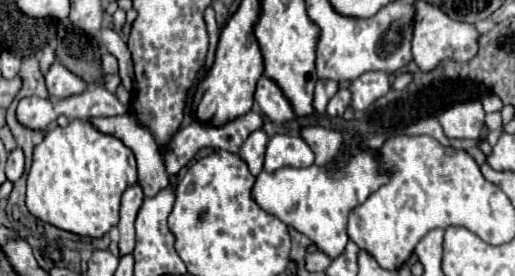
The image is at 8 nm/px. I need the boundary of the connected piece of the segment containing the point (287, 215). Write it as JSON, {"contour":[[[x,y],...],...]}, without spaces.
{"contour":[[[349,147],[349,157],[339,157],[331,167],[311,165],[303,169],[283,167],[273,173],[261,171],[255,177],[251,197],[261,209],[307,235],[319,251],[335,259],[339,253],[343,253],[347,243],[349,211],[355,209],[355,205],[363,203],[387,181],[387,175],[379,173],[379,159],[373,153],[373,149]]]}

